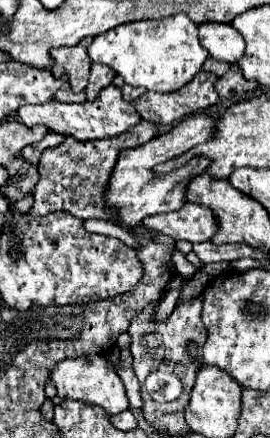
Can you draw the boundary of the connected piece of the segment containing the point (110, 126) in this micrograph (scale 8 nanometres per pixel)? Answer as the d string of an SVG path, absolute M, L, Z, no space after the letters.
M107 86L105 90L99 92L99 96L95 98L95 102L83 102L83 104L63 104L57 100L49 100L45 104L37 104L37 106L21 106L17 110L21 122L25 126L37 126L37 124L45 124L49 126L51 132L59 132L65 136L75 136L77 140L97 140L97 138L107 138L107 136L117 136L123 134L125 130L129 130L131 126L135 126L137 122L141 122L139 114L135 112L135 108L125 102L121 98L121 90L117 86Z

